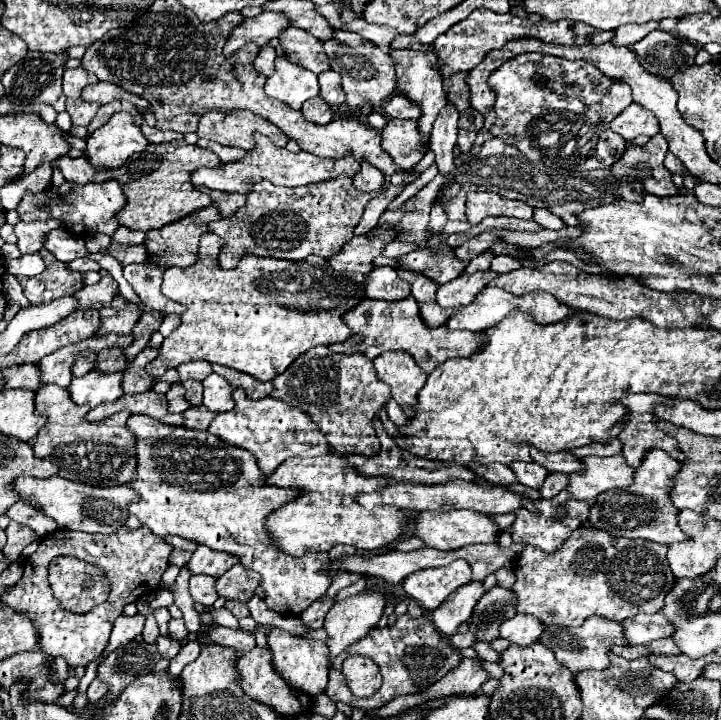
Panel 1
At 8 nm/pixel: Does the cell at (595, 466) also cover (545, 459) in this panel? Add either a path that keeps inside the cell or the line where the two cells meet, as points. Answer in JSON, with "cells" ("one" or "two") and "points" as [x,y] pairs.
{"cells":"two","points":[[567,476],[570,473],[583,471],[585,469],[581,459]]}

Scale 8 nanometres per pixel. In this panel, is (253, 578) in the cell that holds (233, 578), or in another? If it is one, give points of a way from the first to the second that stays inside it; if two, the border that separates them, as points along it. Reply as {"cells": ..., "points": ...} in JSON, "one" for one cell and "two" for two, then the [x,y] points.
{"cells":"one","points":[[244,584]]}

